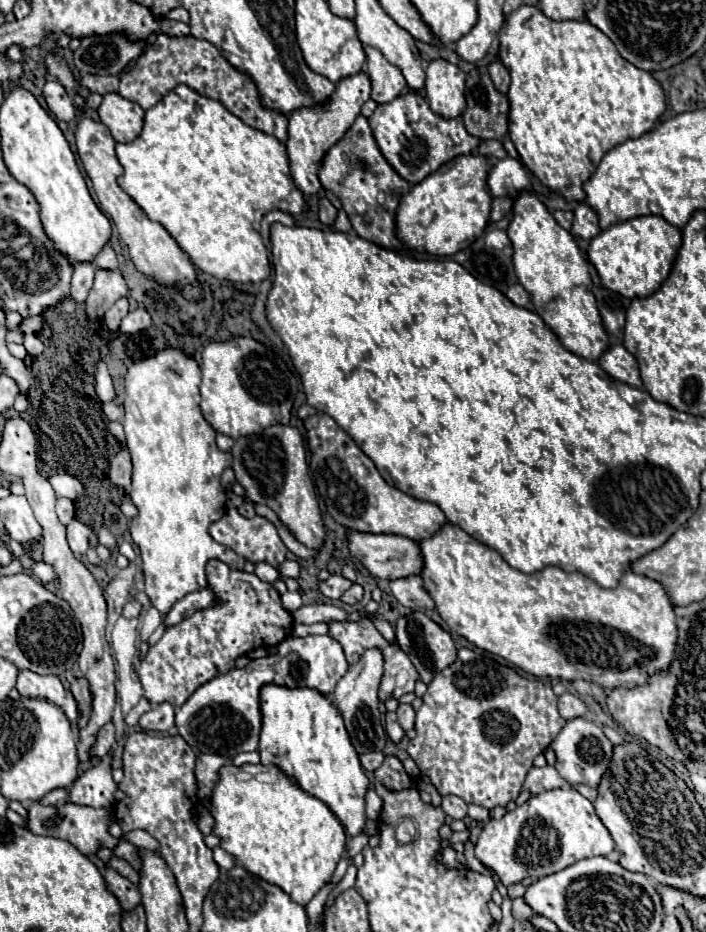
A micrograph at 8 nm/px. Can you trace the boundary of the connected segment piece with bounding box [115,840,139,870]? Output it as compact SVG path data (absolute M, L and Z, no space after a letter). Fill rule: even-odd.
M123 840L123 842L115 848L115 854L121 856L121 858L125 858L135 870L139 870L139 858L137 858L137 854L135 854L135 846L133 846L133 844L129 844L129 842Z

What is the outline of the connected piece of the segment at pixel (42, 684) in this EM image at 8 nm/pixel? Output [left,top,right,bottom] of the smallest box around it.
[17,670,77,728]

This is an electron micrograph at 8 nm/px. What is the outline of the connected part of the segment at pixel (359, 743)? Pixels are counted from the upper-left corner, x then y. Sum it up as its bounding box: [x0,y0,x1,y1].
[333,648,387,754]

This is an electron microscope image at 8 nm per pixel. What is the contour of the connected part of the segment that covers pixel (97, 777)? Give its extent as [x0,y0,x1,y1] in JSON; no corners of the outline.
[71,754,117,808]

